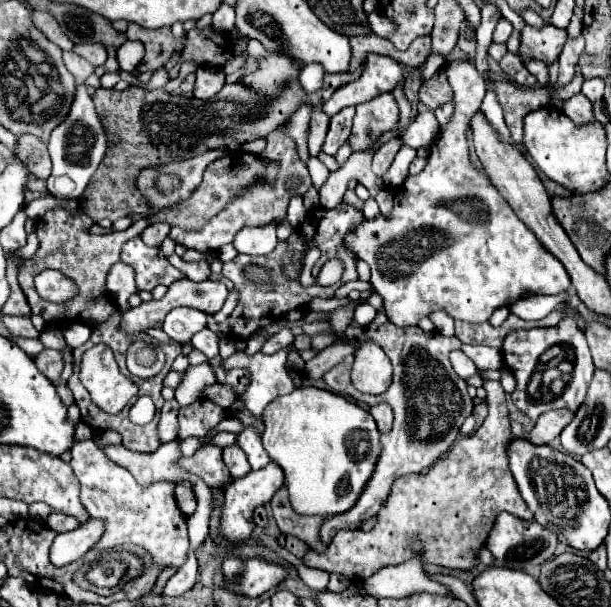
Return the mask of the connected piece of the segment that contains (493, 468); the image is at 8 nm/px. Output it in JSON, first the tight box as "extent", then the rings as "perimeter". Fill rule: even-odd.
{"extent":[303,378,533,580],"perimeter":[[[483,378],[483,388],[487,392],[485,400],[489,406],[489,416],[485,418],[483,426],[479,426],[473,434],[457,440],[451,446],[449,454],[437,460],[433,468],[429,468],[427,474],[409,474],[409,476],[395,480],[387,506],[381,510],[379,522],[375,524],[371,532],[341,530],[325,552],[307,552],[303,562],[311,568],[343,574],[349,580],[367,580],[377,570],[385,566],[403,564],[413,556],[421,556],[423,564],[435,564],[435,566],[443,566],[451,570],[469,572],[475,568],[477,554],[479,554],[477,550],[485,546],[489,530],[493,528],[493,522],[501,512],[509,512],[517,518],[531,520],[533,514],[525,506],[517,490],[517,484],[513,482],[513,476],[509,474],[509,458],[505,450],[509,446],[509,440],[513,440],[513,434],[511,434],[507,404],[505,404],[505,390],[499,382],[493,382],[489,378]]]}

